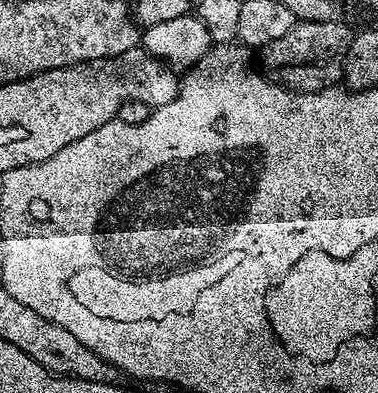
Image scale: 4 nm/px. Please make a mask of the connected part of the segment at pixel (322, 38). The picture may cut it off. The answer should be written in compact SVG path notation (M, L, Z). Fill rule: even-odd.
M299 21L291 30L284 32L280 40L261 47L262 66L267 78L287 90L324 90L342 78L342 66L350 47L352 30L342 23Z

